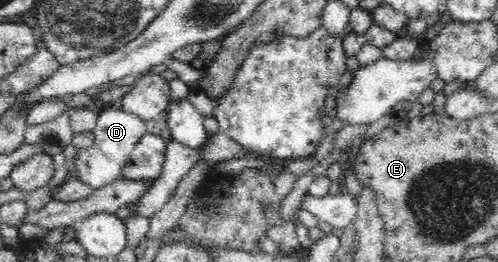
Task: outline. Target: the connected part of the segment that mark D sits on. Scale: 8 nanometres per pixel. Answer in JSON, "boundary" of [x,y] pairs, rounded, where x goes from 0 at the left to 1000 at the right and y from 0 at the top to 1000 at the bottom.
{"boundary":[[[227,408],[197,431],[193,485],[189,489],[187,557],[159,573],[153,588],[149,626],[155,679],[179,706],[187,725],[207,718],[229,687],[243,679],[245,641],[259,603],[269,557],[285,519],[295,508],[293,466],[273,435]]]}

